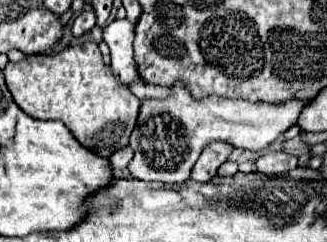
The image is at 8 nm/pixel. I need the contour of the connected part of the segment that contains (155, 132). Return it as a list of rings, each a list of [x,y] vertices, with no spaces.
[[[179,80],[171,86],[171,94],[165,100],[153,100],[147,98],[141,102],[137,126],[131,134],[131,148],[135,150],[135,158],[129,164],[129,170],[133,178],[145,180],[145,182],[165,182],[165,184],[181,184],[189,178],[191,168],[203,148],[215,140],[227,142],[233,148],[261,152],[265,150],[279,134],[289,130],[297,124],[301,110],[305,108],[305,100],[289,100],[283,104],[267,104],[267,102],[247,102],[247,100],[233,100],[233,98],[219,98],[219,96],[205,96],[201,100],[195,100],[191,92],[187,92],[185,84]]]

